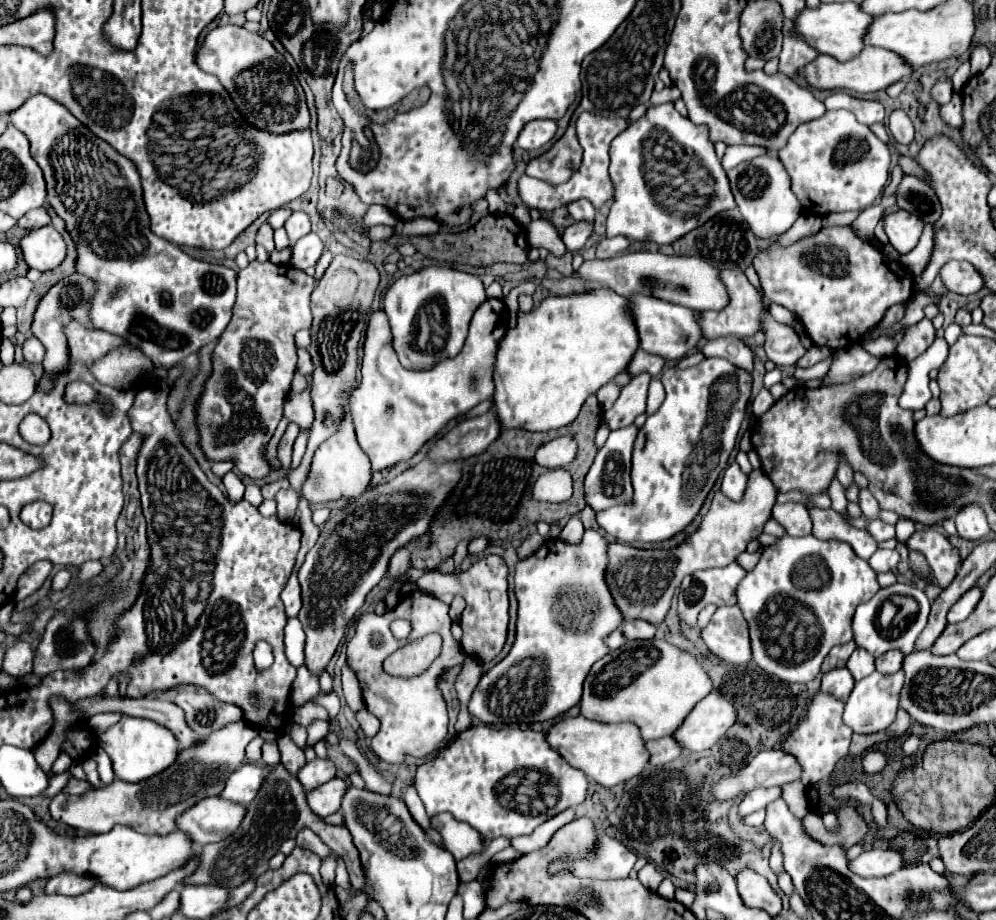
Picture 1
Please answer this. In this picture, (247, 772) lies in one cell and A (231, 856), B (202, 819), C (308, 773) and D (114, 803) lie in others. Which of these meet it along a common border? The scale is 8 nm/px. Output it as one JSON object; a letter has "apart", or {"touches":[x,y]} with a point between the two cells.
{"A":{"touches":[260,786]},"B":{"touches":[231,801]},"C":"apart","D":{"touches":[227,777]}}

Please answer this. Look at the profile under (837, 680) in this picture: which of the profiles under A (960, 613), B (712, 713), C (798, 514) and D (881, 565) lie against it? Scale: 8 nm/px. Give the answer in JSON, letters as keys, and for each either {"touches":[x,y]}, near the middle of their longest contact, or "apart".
{"A":"apart","B":"apart","C":"apart","D":"apart"}

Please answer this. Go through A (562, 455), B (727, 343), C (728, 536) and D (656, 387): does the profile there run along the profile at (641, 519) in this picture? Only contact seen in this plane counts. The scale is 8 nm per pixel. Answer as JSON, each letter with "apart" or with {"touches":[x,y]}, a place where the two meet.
{"A":"apart","B":{"touches":[729,362]},"C":{"touches":[622,541]},"D":{"touches":[664,395]}}

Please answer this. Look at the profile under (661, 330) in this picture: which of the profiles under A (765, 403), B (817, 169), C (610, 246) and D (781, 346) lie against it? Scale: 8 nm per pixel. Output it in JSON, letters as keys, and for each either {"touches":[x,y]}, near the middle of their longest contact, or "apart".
{"A":"apart","B":"apart","C":"apart","D":"apart"}

